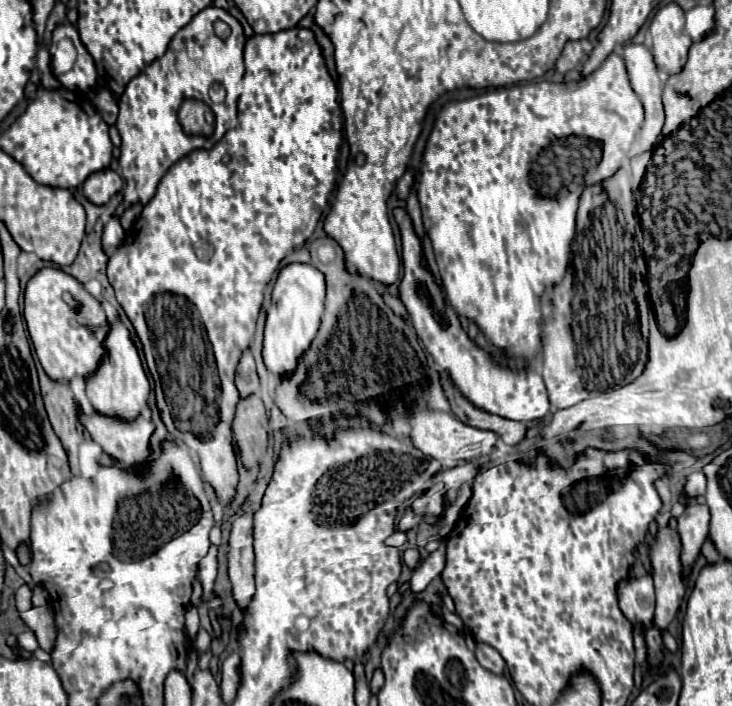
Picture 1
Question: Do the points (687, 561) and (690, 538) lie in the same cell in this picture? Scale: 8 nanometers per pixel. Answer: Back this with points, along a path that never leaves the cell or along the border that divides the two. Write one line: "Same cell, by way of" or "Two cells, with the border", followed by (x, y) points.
Same cell, by way of (690, 549)

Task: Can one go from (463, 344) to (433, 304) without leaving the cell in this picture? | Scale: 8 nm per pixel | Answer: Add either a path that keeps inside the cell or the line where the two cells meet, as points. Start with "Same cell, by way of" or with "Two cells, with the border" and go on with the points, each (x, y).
Same cell, by way of (462, 334)

